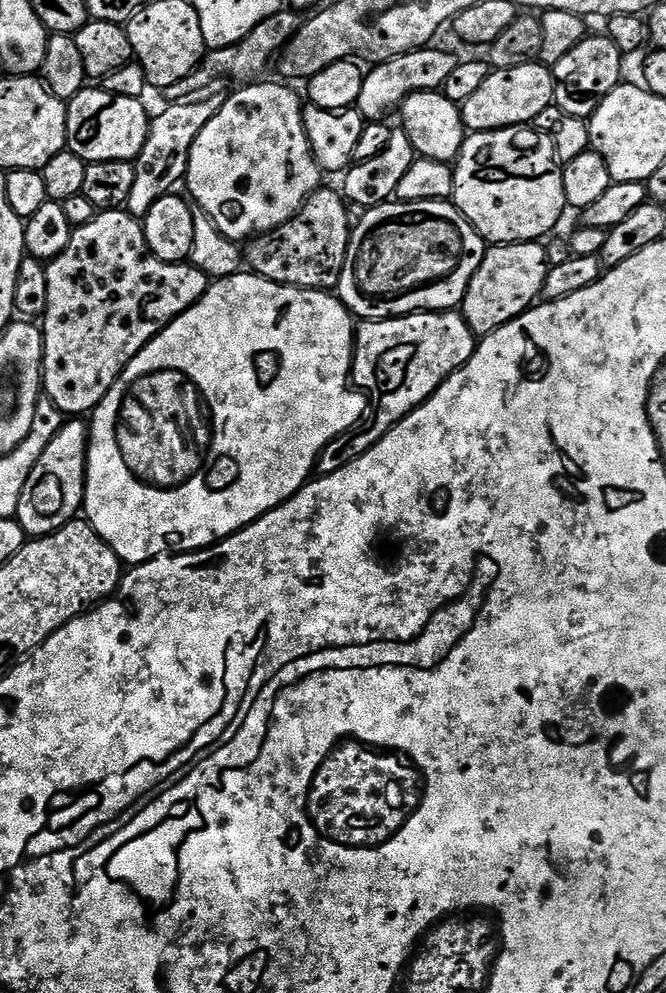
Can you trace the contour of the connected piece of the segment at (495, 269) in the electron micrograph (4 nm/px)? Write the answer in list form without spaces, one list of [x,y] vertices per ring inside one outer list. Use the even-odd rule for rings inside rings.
[[[543,243],[497,244],[489,247],[482,258],[482,266],[478,266],[474,278],[470,278],[462,305],[463,318],[473,334],[477,338],[489,336],[533,307],[544,295],[549,267]]]

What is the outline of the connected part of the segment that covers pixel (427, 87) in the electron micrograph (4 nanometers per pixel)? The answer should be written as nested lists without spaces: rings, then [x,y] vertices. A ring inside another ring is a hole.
[[[429,46],[417,51],[407,52],[398,58],[381,61],[365,75],[362,91],[355,108],[360,112],[367,123],[383,121],[391,111],[399,109],[409,96],[418,92],[432,92],[441,89],[450,73],[460,61],[459,55],[446,50]]]

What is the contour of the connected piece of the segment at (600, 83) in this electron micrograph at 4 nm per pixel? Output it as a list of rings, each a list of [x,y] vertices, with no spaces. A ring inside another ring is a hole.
[[[607,34],[585,36],[581,44],[574,46],[574,50],[566,54],[566,58],[551,65],[552,77],[556,80],[555,107],[566,110],[566,114],[587,120],[594,114],[594,110],[598,110],[602,98],[606,98],[610,90],[622,83],[620,60],[622,53]]]

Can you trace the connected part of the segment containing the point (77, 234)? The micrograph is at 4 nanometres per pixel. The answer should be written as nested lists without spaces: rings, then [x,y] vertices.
[[[100,210],[86,226],[73,228],[70,246],[46,264],[49,301],[42,317],[44,333],[43,395],[68,418],[84,418],[102,398],[137,354],[170,322],[190,310],[206,294],[210,278],[191,262],[162,262],[146,242],[144,225],[127,210]]]

